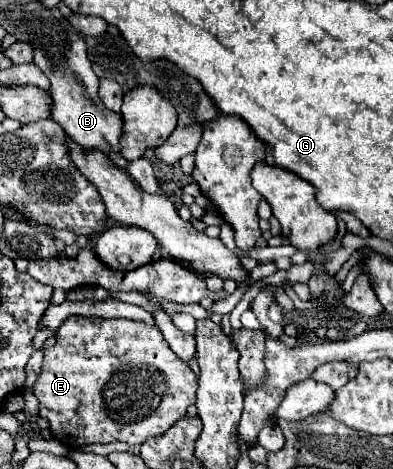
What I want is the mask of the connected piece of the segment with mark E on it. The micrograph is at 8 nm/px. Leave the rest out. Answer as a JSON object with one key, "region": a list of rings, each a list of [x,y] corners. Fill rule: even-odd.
{"region":[[[70,316],[56,330],[56,336],[56,344],[44,350],[42,372],[34,382],[34,394],[40,402],[40,418],[50,422],[52,438],[70,450],[116,440],[136,450],[144,440],[170,430],[186,416],[186,408],[196,402],[198,384],[194,372],[188,364],[176,360],[176,354],[156,326],[126,318],[106,320],[96,316]]]}

